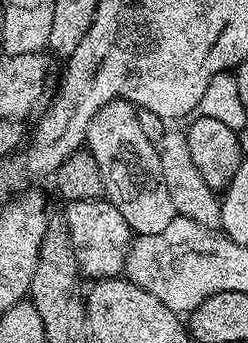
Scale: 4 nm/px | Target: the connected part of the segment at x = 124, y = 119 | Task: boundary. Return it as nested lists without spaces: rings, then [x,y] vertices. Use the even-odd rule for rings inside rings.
[[[114,100],[106,103],[106,107],[102,107],[98,115],[94,115],[94,119],[90,119],[86,148],[94,155],[94,159],[98,159],[98,167],[102,171],[104,180],[104,197],[110,203],[114,203],[118,211],[122,211],[122,219],[126,219],[133,234],[158,235],[158,231],[166,231],[167,225],[178,214],[174,203],[170,203],[170,195],[166,191],[166,179],[162,179],[159,148],[146,139],[138,125],[136,110],[136,106],[130,104],[129,101]]]

